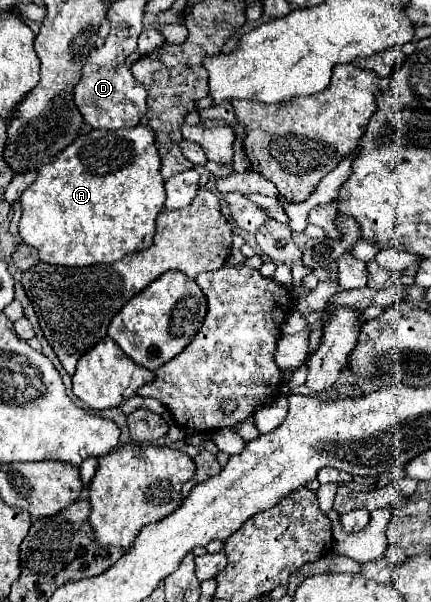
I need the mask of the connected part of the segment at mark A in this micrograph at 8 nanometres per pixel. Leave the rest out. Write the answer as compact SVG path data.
M139 124L119 130L85 130L53 162L43 164L37 180L21 194L21 240L37 248L43 262L55 266L113 264L129 252L149 248L155 236L155 218L165 202L159 168L161 156L155 148L155 134L149 126Z

